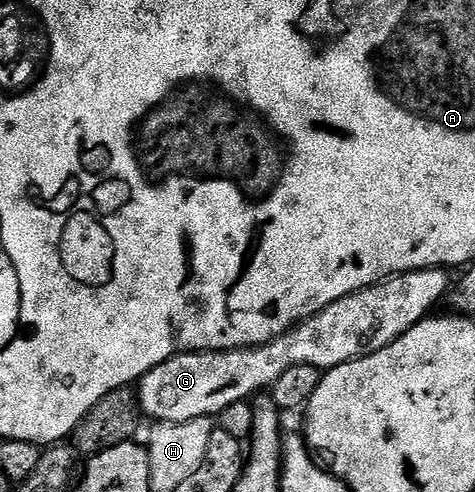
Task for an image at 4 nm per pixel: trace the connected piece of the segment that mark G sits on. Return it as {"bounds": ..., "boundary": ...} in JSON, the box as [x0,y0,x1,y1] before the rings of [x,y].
{"bounds":[135,267,451,423],"boundary":[[[428,267],[427,269],[419,269],[418,271],[408,271],[402,275],[392,275],[390,279],[384,279],[382,283],[371,285],[362,291],[351,293],[347,297],[339,297],[339,301],[335,301],[331,305],[327,305],[327,309],[323,309],[319,313],[315,313],[310,319],[304,319],[297,326],[291,328],[287,334],[281,335],[277,339],[273,339],[270,343],[264,343],[262,347],[254,347],[252,349],[235,349],[234,351],[186,351],[173,355],[167,361],[163,361],[163,365],[155,365],[155,369],[151,369],[146,375],[136,384],[135,390],[137,393],[137,402],[141,404],[141,410],[146,416],[150,415],[150,420],[159,423],[182,423],[183,421],[191,421],[192,419],[208,419],[217,417],[220,411],[225,411],[228,407],[233,407],[236,403],[241,403],[244,399],[252,400],[258,393],[264,389],[272,388],[275,381],[279,381],[279,377],[283,377],[283,373],[287,373],[287,369],[295,369],[295,365],[311,365],[312,367],[320,367],[328,369],[338,367],[347,361],[355,361],[361,359],[365,355],[371,353],[379,353],[379,349],[383,349],[387,345],[391,345],[399,337],[403,337],[403,333],[407,333],[416,323],[420,323],[422,319],[430,314],[429,311],[441,298],[448,296],[451,291],[450,272],[440,267]]]}

